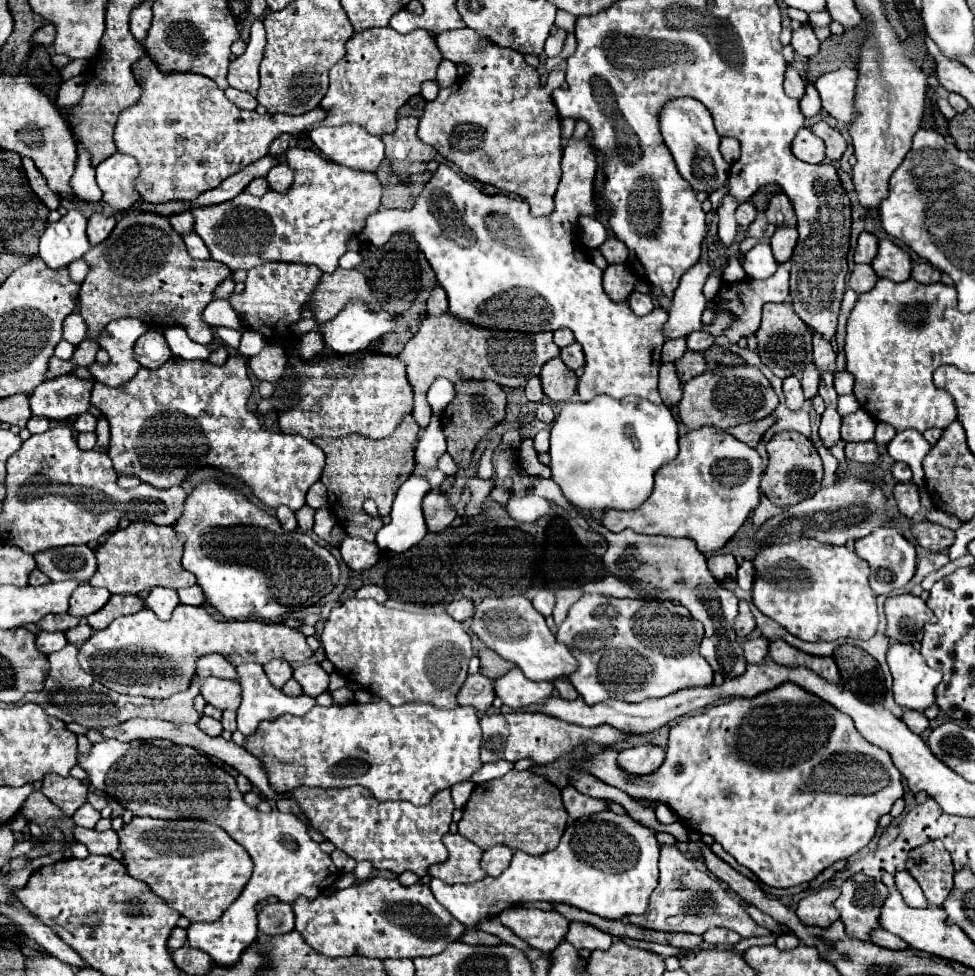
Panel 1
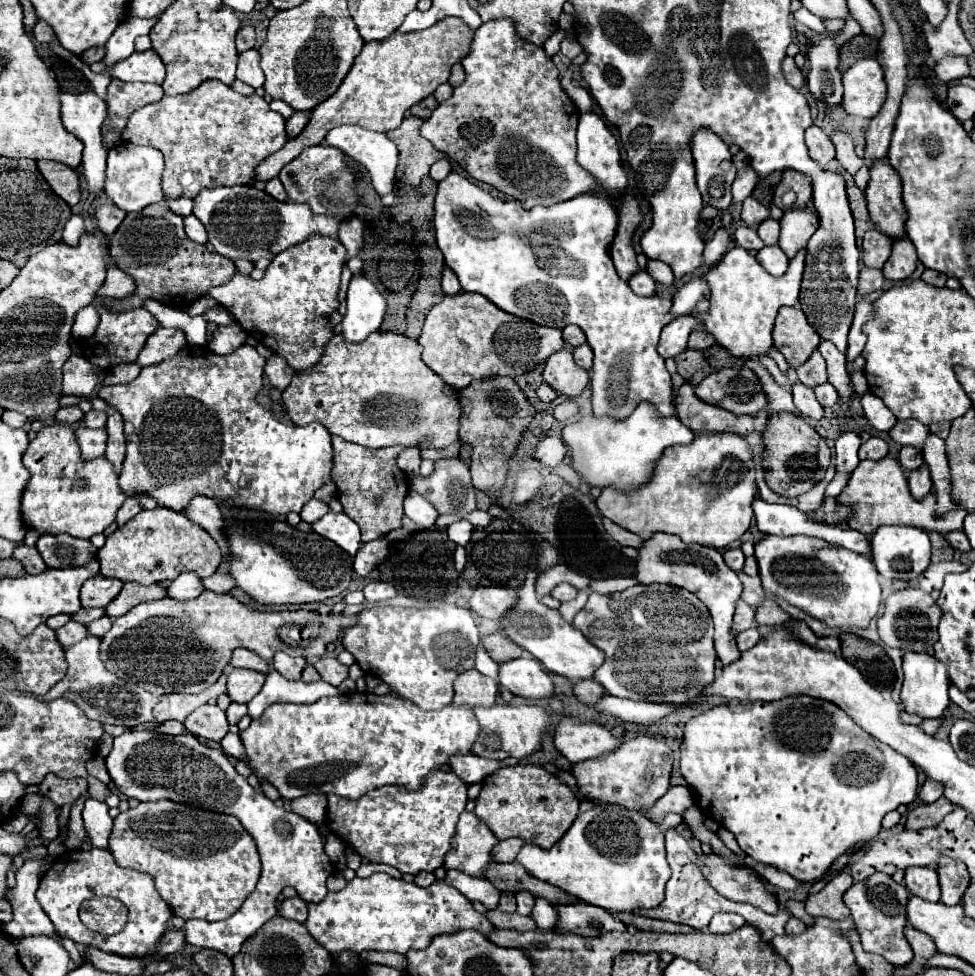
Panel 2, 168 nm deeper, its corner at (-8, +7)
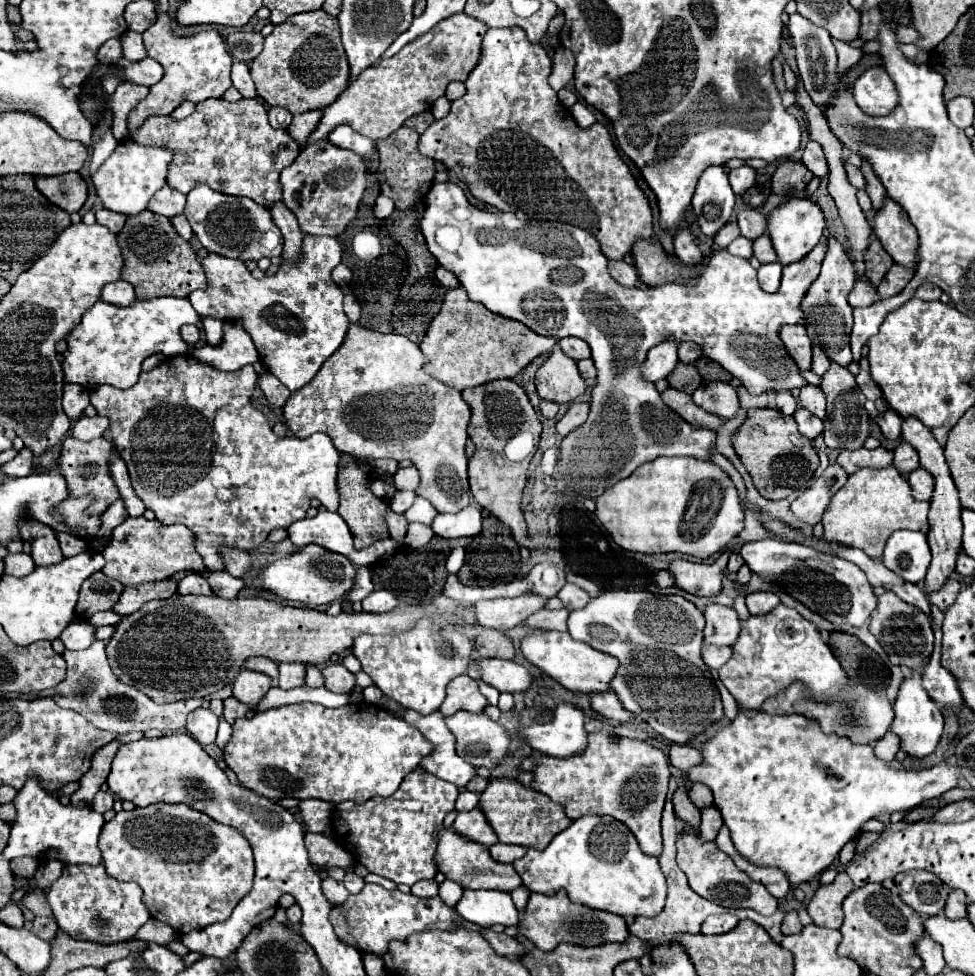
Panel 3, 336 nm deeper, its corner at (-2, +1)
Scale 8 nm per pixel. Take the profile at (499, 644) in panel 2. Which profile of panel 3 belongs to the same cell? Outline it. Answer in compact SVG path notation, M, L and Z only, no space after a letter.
M483 629L475 639L475 649L479 657L499 657L499 659L513 659L515 647L513 641L495 629Z

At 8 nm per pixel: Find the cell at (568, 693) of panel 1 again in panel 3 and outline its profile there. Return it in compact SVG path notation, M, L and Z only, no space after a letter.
M613 691L591 695L591 707L593 707L601 717L613 719L613 721L617 721L617 723L627 723L627 721L633 721L633 719L635 719L635 715L623 707L623 703L619 701L619 697L617 697Z

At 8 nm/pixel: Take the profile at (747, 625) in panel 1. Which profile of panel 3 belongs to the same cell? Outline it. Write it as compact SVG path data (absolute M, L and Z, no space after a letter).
M713 603L713 605L707 605L703 615L707 619L705 643L713 643L713 645L733 645L735 643L741 631L741 621L733 607Z

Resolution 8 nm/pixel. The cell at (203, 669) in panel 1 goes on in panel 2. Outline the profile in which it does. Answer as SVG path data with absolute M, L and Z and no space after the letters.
M235 649L229 665L231 667L253 669L253 671L261 671L261 673L267 673L269 671L269 663L265 659L261 659L261 657L257 657L255 653L247 651L247 649Z

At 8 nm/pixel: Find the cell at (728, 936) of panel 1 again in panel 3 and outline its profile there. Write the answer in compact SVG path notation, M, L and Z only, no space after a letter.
M731 913L727 915L711 915L705 919L705 923L701 925L701 933L703 935L719 935L719 933L727 933L731 931L735 925L739 923L739 919Z

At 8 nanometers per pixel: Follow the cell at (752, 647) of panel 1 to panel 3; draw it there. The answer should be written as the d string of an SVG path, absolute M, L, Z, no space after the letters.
M705 645L701 649L701 659L707 667L711 669L719 669L721 665L725 665L729 661L729 657L733 655L731 647L717 647L717 645Z

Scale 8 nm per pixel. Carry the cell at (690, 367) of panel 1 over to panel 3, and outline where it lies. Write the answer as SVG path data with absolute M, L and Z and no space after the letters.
M679 363L673 369L673 373L667 375L667 383L669 383L669 387L685 391L685 393L691 395L701 385L701 375L699 375L699 371L693 365Z

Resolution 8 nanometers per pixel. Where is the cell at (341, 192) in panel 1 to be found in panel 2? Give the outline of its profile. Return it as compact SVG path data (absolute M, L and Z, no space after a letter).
M237 185L237 187L217 187L217 189L203 189L195 199L193 215L205 225L209 243L215 251L231 261L237 259L273 259L281 251L303 243L311 235L323 237L337 237L343 213L343 201L333 201L327 195L319 195L319 203L333 211L335 215L319 215L313 213L307 203L291 203L291 201L275 201L263 189L255 185Z

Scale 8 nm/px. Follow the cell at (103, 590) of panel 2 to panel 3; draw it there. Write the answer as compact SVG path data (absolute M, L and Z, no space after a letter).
M103 571L93 573L83 585L77 601L77 619L89 621L97 611L111 611L123 593L123 585Z

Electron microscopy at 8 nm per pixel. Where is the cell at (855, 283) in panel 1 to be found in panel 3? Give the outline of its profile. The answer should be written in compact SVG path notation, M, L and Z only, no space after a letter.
M857 281L853 291L849 293L849 305L851 307L869 307L875 301L879 301L879 295L873 285L867 285L863 281Z

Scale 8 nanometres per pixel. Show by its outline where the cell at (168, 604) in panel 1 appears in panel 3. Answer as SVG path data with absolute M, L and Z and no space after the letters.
M187 573L181 581L179 581L179 593L181 595L213 595L211 585L207 583L207 579L199 573Z

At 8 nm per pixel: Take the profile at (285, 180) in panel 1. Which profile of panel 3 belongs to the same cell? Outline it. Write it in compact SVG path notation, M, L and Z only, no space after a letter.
M327 139L309 143L301 149L293 165L281 171L283 203L295 213L299 227L309 235L337 237L357 215L359 201L365 191L367 163L353 151L341 149Z

